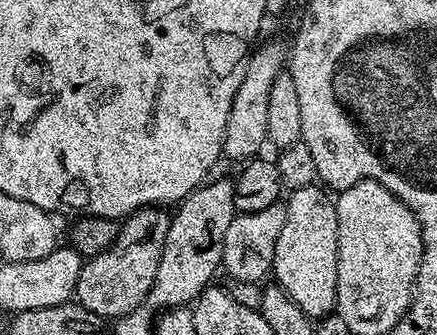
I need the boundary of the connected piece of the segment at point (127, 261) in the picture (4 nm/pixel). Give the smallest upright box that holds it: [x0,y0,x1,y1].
[74,207,170,319]

